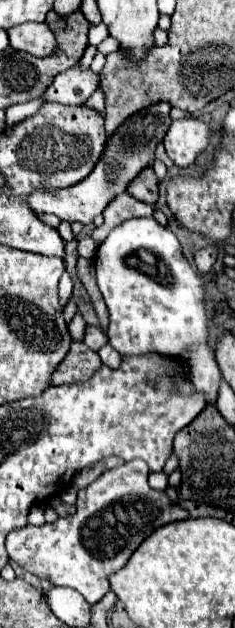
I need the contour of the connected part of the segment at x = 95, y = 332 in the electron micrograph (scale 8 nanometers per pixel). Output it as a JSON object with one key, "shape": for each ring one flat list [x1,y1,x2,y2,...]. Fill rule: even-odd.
{"shape":[[87,326,87,332,85,332,85,340,83,340,93,352,97,352,101,346,107,344,107,336,101,328,97,326]]}

